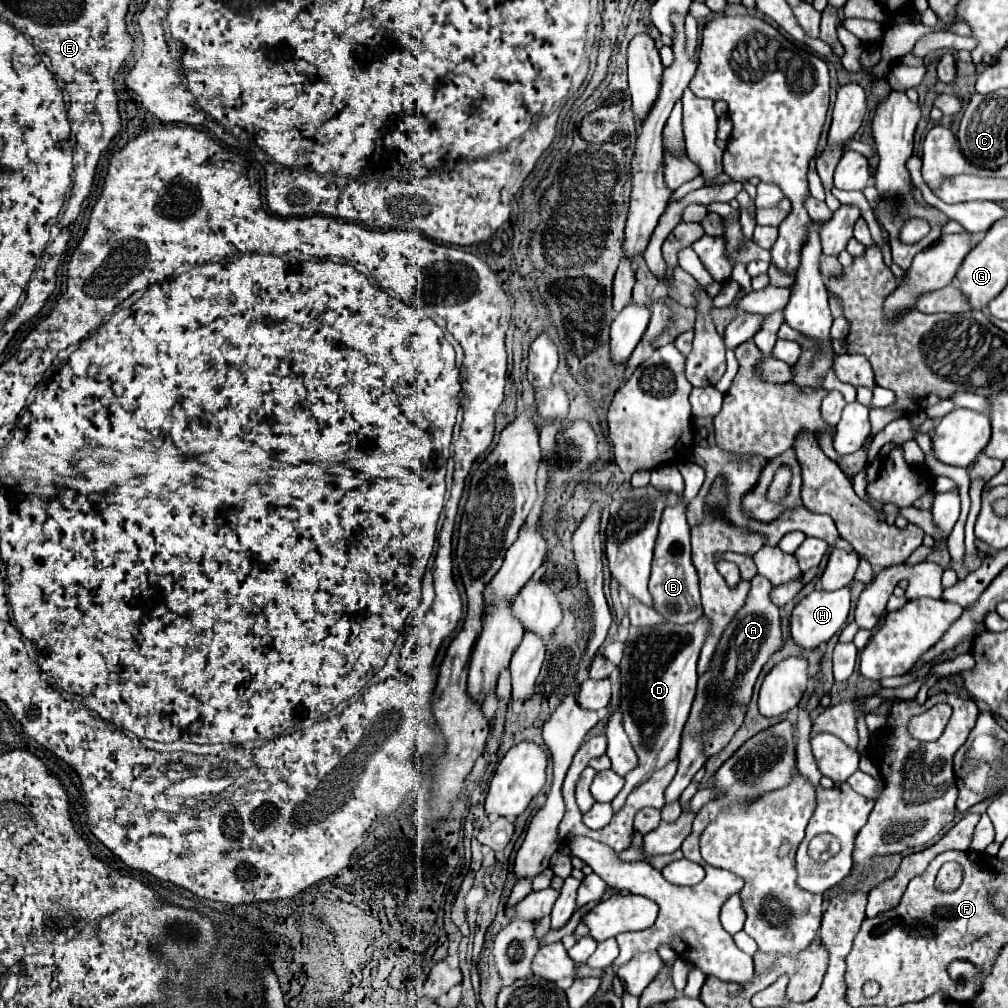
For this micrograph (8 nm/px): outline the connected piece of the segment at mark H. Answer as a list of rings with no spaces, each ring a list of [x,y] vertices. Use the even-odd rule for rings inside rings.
[[[840,588],[840,590],[834,590],[834,592],[814,590],[804,600],[800,600],[796,604],[796,608],[792,610],[792,618],[790,618],[790,634],[792,634],[792,640],[800,648],[814,650],[822,642],[828,642],[846,624],[848,612],[850,612],[850,590],[848,588]]]

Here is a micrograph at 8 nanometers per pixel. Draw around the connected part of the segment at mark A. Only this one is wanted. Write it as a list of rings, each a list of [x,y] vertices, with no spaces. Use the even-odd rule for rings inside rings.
[[[754,576],[750,580],[750,592],[746,596],[744,608],[736,614],[732,624],[722,634],[722,640],[718,644],[710,670],[702,678],[698,678],[696,700],[692,704],[692,712],[690,712],[690,718],[686,722],[684,736],[682,736],[682,748],[678,754],[680,766],[678,766],[674,780],[666,788],[666,804],[672,804],[680,798],[684,788],[690,784],[692,776],[706,762],[706,756],[702,752],[700,734],[712,730],[720,720],[724,720],[732,702],[744,702],[744,704],[750,702],[752,688],[754,688],[754,682],[756,682],[762,666],[780,646],[780,610],[768,598],[770,588],[772,588],[772,584],[764,576]]]

